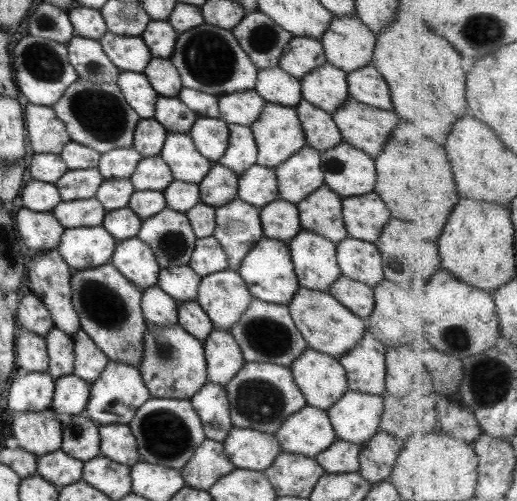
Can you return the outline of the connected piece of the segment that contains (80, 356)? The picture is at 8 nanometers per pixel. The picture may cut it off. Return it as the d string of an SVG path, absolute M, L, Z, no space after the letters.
M83 330L76 331L71 338L74 355L72 374L90 385L101 375L102 369L107 365L108 357L97 349Z

